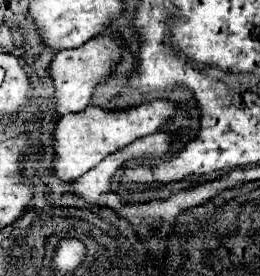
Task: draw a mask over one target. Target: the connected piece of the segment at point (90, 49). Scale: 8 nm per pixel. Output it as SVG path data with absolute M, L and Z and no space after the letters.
M97 36L89 42L85 42L81 48L57 52L51 58L49 68L47 68L49 76L53 78L53 86L55 86L55 94L51 98L55 116L65 116L69 112L85 110L89 106L89 100L91 100L95 86L103 84L109 78L111 70L115 68L115 64L121 58L121 52L123 52L121 42L111 36Z

